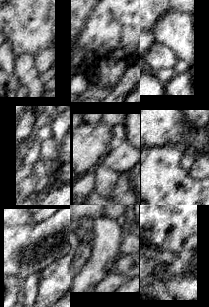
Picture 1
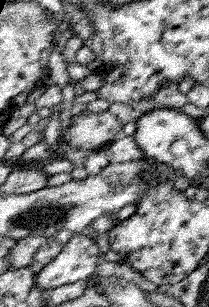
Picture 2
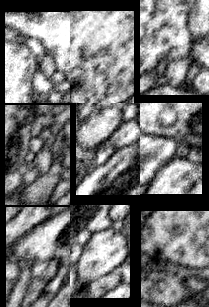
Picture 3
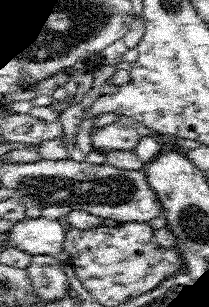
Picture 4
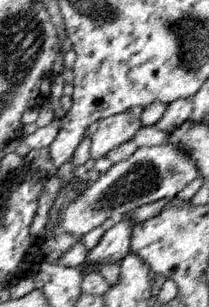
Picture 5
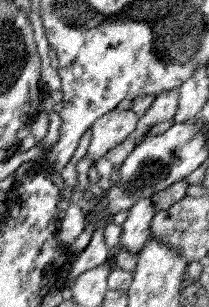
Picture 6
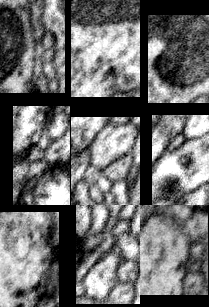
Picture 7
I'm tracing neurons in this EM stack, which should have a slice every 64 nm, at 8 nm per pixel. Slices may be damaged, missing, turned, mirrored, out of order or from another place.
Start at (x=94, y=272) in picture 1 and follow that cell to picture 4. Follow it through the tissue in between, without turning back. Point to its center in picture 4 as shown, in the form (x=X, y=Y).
(x=36, y=237)

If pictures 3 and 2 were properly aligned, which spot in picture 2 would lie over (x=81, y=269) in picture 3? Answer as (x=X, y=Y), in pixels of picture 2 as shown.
(x=53, y=269)

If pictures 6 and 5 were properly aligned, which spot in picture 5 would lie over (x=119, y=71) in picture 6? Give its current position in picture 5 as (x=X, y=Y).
(x=134, y=75)

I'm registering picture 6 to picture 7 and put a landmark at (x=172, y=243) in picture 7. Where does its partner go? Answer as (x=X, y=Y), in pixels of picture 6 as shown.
(x=174, y=255)

